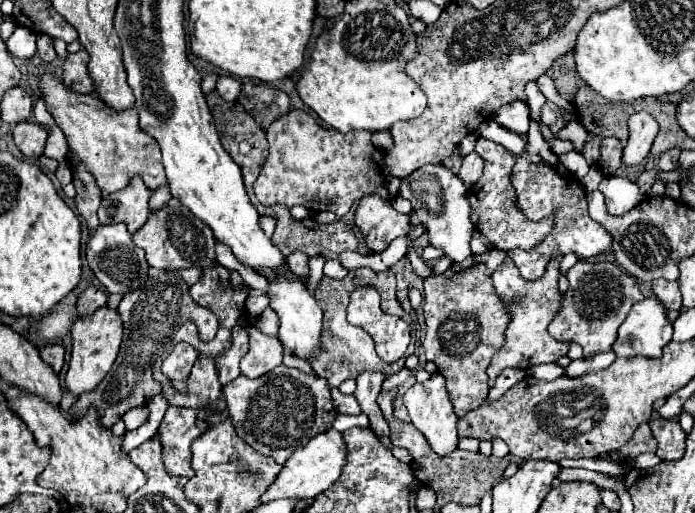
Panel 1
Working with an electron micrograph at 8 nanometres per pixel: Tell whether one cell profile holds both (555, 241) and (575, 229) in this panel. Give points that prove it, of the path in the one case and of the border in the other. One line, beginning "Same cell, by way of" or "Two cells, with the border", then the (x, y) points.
Same cell, by way of (565, 234)

